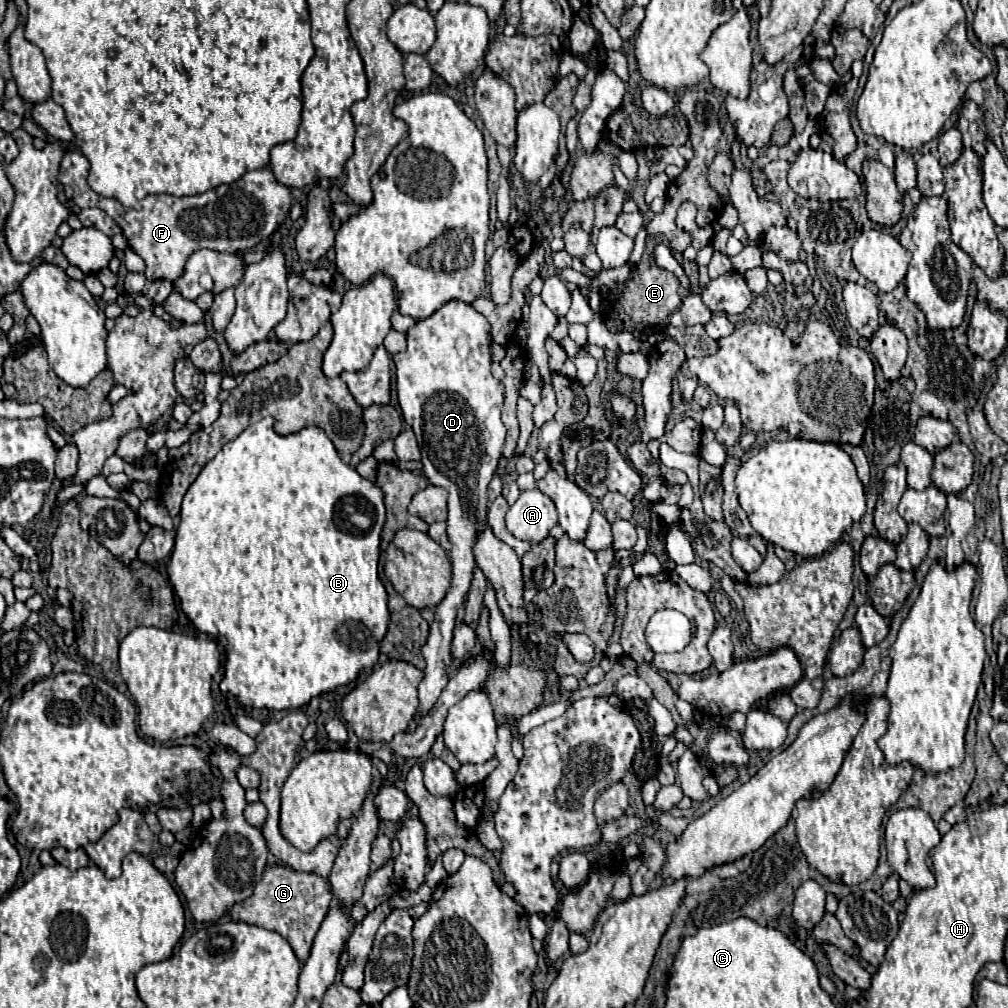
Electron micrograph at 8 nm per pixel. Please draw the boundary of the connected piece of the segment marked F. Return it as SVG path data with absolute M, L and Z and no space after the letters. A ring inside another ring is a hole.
M67 151L63 161L61 161L59 181L63 185L73 187L73 201L79 209L99 207L121 227L129 247L145 261L145 277L149 281L155 281L155 279L175 281L183 273L183 265L185 265L187 257L191 253L199 251L199 249L213 249L213 251L219 251L219 253L245 253L245 251L249 251L261 239L267 239L283 223L283 219L285 219L285 215L289 213L289 207L291 207L291 191L275 179L275 175L269 167L247 171L239 181L235 181L231 185L221 185L217 189L211 189L207 193L193 195L193 197L149 195L149 197L145 197L145 203L143 203L141 209L123 207L115 199L101 197L99 193L95 193L87 185L87 177L89 177L89 161L85 159L85 155L79 153L79 151Z

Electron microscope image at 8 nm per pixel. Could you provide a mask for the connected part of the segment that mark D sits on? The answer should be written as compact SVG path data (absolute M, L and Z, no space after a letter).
M453 299L437 309L431 317L421 319L407 331L407 349L403 353L393 355L397 367L397 395L399 405L405 419L413 419L413 431L417 435L417 443L421 449L421 461L425 477L433 485L441 485L449 491L449 517L447 517L447 533L449 541L453 543L451 557L453 557L453 581L451 589L447 591L445 599L437 605L435 621L431 625L429 639L423 647L425 657L425 677L419 683L419 707L415 711L415 721L419 721L427 711L435 705L441 691L445 689L449 677L447 669L453 663L451 657L451 639L455 627L455 613L457 607L463 605L465 595L471 585L473 577L473 539L483 529L487 519L487 485L499 465L499 457L505 443L505 427L501 423L501 409L503 409L503 383L491 375L491 335L487 319L477 313L469 303Z

